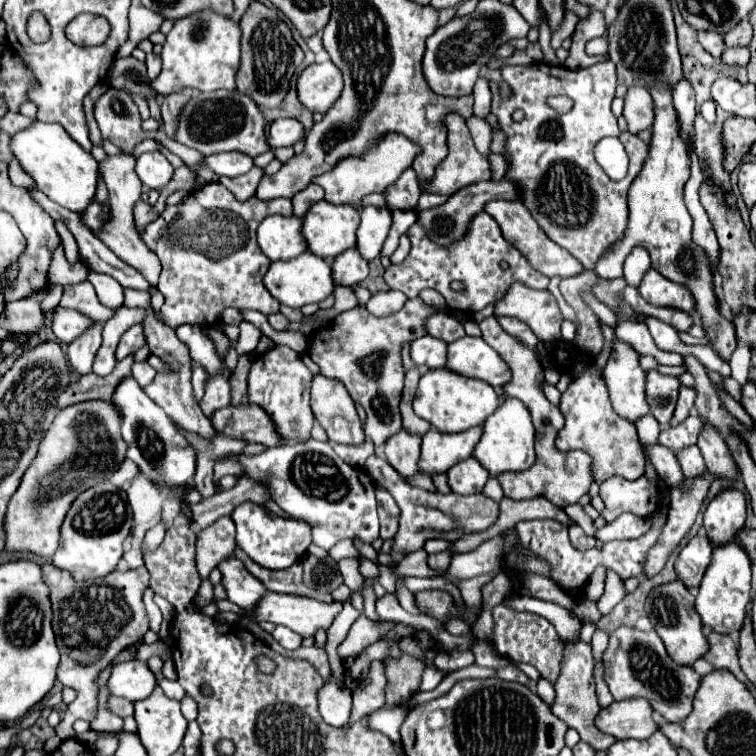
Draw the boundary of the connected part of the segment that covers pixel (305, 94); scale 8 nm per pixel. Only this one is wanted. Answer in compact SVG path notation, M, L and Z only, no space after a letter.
M328 60L310 64L298 78L298 98L310 112L326 112L342 94L342 72Z

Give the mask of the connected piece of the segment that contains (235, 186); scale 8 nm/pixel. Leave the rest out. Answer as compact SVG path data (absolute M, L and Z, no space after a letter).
M254 166L250 172L242 174L242 176L238 176L238 178L226 178L226 176L220 176L220 180L218 180L218 182L220 182L220 184L224 184L224 186L234 194L234 198L236 198L236 200L246 202L248 198L252 198L252 196L254 196L254 192L256 192L256 188L258 188L260 178L262 178L262 168Z

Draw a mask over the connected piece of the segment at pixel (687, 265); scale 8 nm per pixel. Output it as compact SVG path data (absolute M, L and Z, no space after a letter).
M650 92L654 106L656 106L656 118L652 126L652 142L650 142L650 154L644 162L644 168L640 176L632 182L632 188L628 192L628 208L630 208L630 220L624 236L614 242L596 262L594 272L606 280L623 277L624 260L632 252L632 248L642 246L648 250L652 258L652 268L660 272L664 278L684 284L692 296L694 296L694 312L702 318L702 328L706 330L706 338L710 340L710 346L722 360L730 360L732 352L736 350L736 330L734 322L720 312L716 284L714 284L714 272L710 270L710 262L702 248L692 242L692 216L688 214L688 208L684 204L684 184L688 180L688 140L684 140L678 132L678 122L672 106L672 96L668 92Z

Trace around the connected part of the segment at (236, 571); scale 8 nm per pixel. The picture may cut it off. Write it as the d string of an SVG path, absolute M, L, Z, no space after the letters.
M232 556L218 564L222 572L222 584L226 586L228 600L242 608L256 608L256 604L266 596L266 588L260 580L256 580L244 564Z

